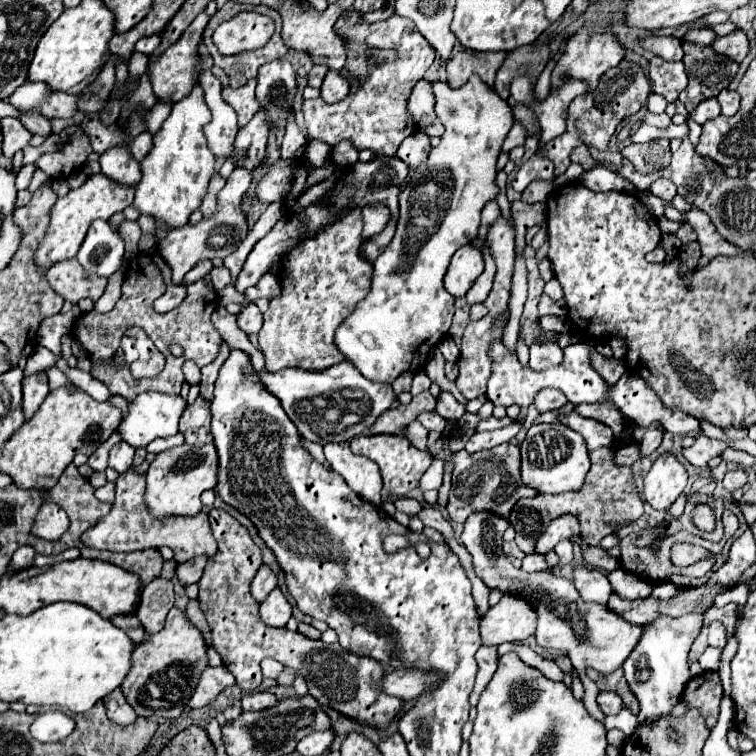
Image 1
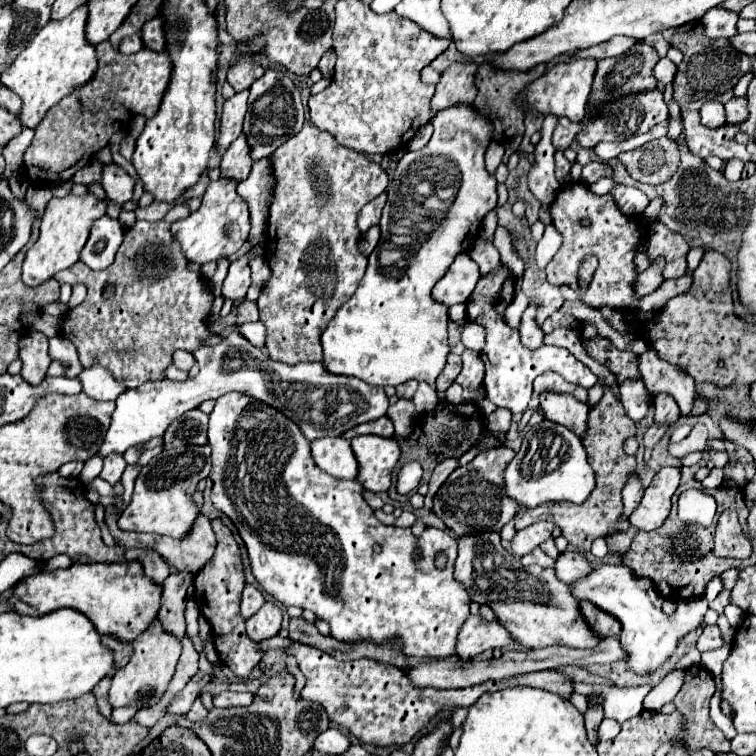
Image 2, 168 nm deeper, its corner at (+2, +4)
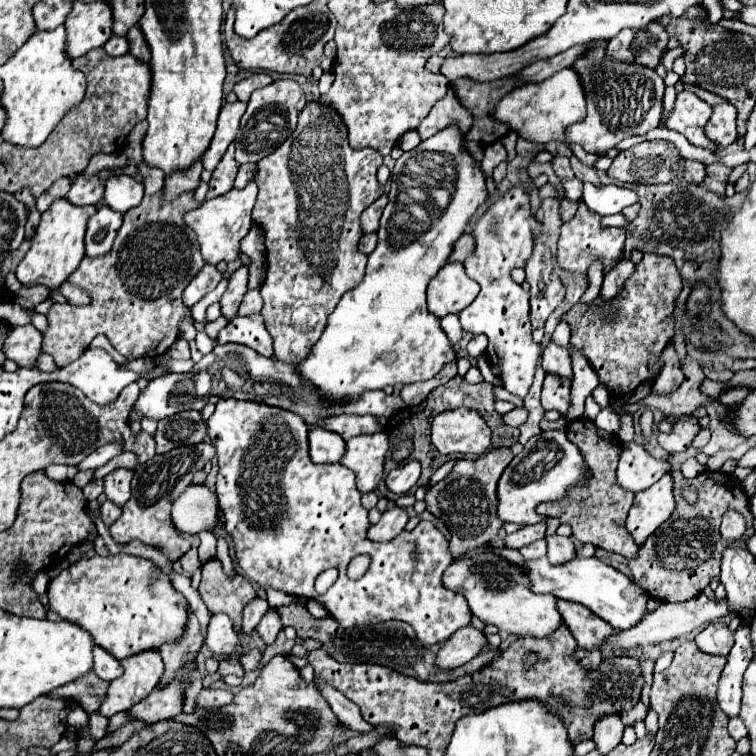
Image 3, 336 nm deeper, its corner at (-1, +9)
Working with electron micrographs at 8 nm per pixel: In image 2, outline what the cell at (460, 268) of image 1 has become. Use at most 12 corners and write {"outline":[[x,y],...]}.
{"outline":[[460,252],[432,298],[466,302],[480,280],[478,264]]}

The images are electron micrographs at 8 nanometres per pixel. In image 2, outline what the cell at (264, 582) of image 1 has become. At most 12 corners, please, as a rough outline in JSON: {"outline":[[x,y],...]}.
{"outline":[[246,584],[242,616],[250,618],[266,602],[262,590]]}

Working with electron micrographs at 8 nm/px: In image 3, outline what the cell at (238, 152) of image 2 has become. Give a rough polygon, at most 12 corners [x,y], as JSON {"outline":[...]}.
{"outline":[[235,145],[227,149],[215,167],[207,199],[233,189],[239,171],[233,159]]}

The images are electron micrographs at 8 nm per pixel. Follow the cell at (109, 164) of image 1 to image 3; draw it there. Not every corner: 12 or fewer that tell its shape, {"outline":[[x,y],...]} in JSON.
{"outline":[[129,175],[105,183],[105,201],[125,213],[143,199],[143,183]]}

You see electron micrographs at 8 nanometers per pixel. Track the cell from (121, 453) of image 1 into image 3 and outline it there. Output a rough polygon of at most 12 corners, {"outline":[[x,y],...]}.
{"outline":[[117,469],[109,473],[105,495],[123,507],[129,501],[129,481],[133,471]]}

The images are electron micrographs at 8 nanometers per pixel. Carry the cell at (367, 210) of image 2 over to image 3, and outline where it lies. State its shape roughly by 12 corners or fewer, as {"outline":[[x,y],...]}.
{"outline":[[381,195],[361,215],[363,233],[379,229],[381,213],[387,205],[387,195]]}

